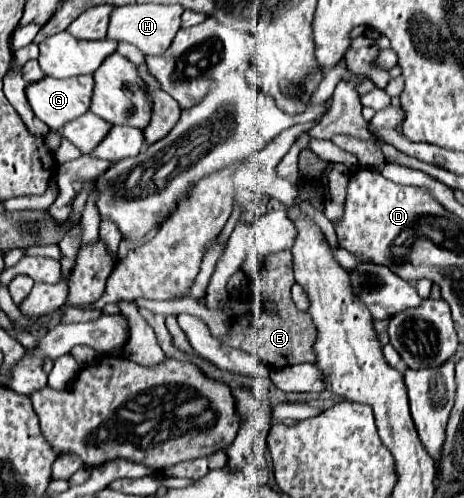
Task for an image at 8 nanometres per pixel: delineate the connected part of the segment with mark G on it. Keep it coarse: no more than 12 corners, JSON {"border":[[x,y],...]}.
{"border":[[42,78],[26,88],[34,114],[62,130],[88,112],[94,78]]}

